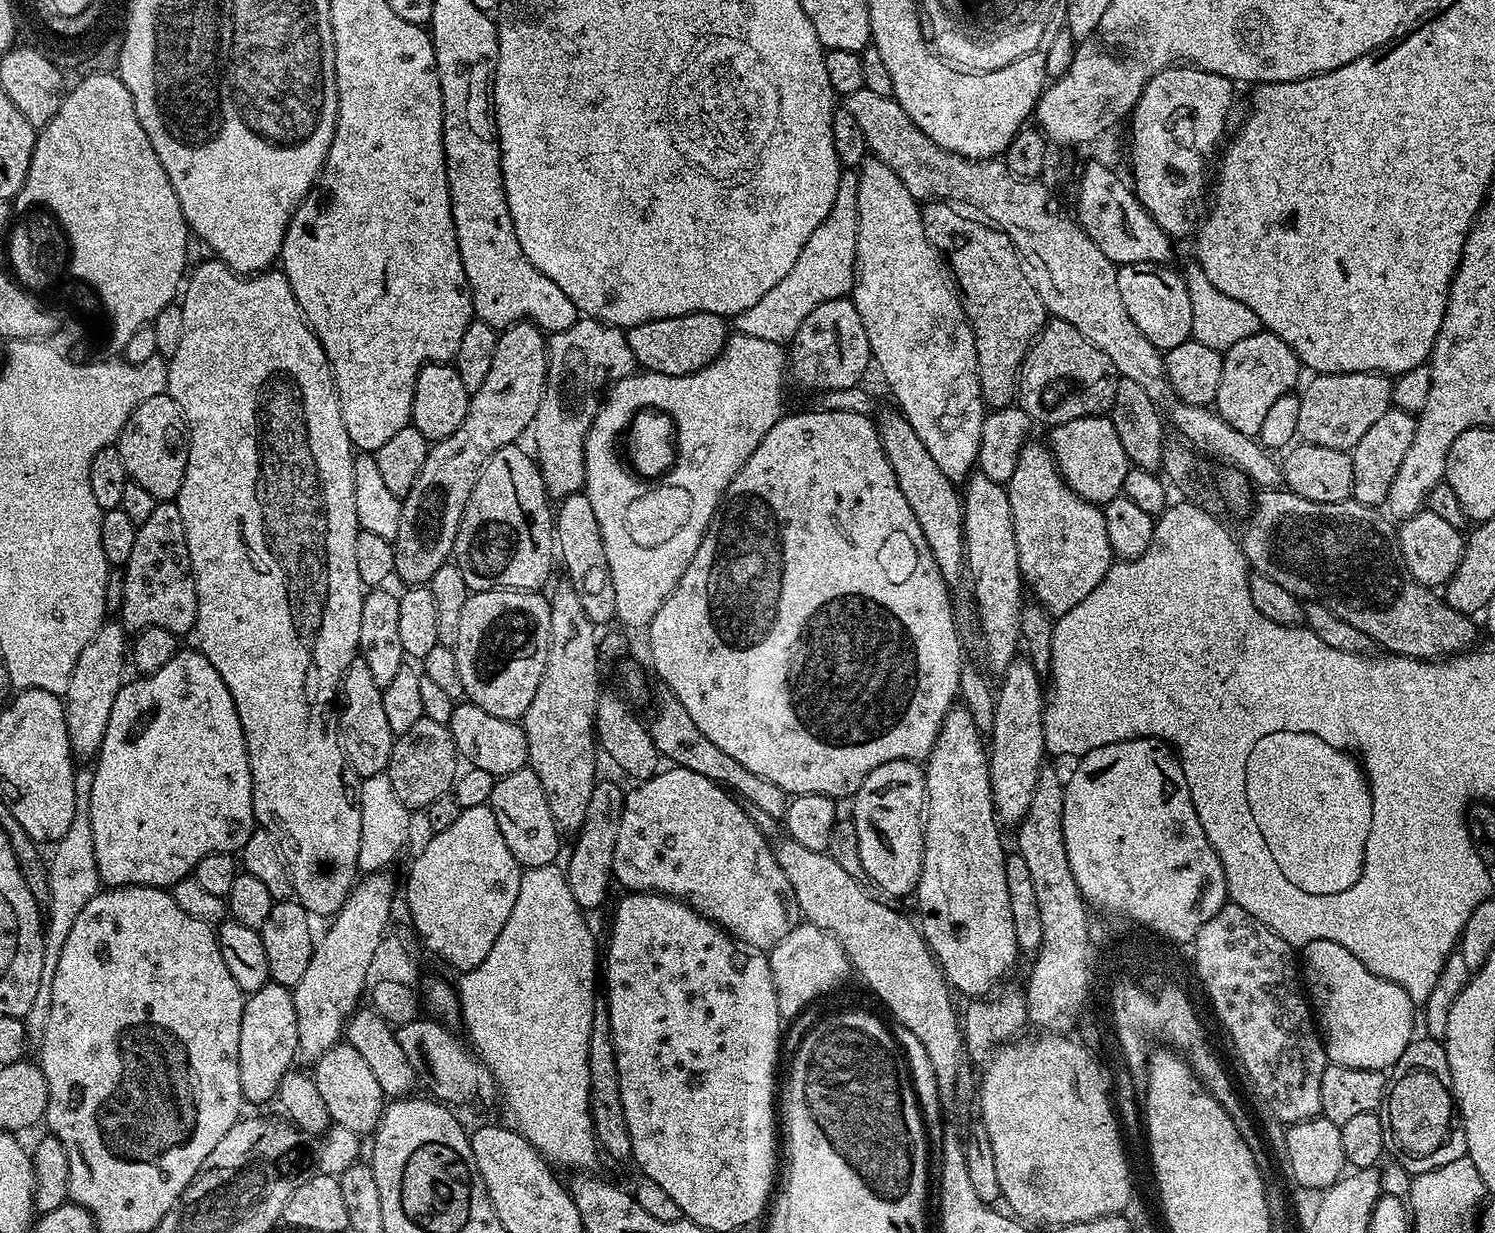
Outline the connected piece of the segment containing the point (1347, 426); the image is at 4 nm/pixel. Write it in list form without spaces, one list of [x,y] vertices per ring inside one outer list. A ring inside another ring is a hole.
[[[1343,372],[1342,374],[1316,374],[1313,380],[1305,386],[1304,392],[1299,393],[1297,437],[1303,443],[1314,446],[1330,446],[1330,450],[1342,450],[1351,453],[1354,446],[1362,439],[1362,434],[1382,418],[1388,409],[1393,407],[1392,385],[1393,381],[1387,375],[1378,372]]]

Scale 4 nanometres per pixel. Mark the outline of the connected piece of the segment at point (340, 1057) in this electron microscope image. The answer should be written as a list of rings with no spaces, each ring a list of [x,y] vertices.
[[[341,1042],[319,1056],[314,1061],[314,1068],[318,1094],[322,1094],[322,1102],[326,1102],[329,1121],[338,1126],[346,1126],[346,1130],[357,1134],[375,1133],[384,1116],[386,1097],[370,1066],[366,1066],[366,1058],[362,1058],[362,1054],[358,1054],[352,1044]]]

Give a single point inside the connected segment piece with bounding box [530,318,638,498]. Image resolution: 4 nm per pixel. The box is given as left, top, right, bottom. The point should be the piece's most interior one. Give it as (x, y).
(591, 356)

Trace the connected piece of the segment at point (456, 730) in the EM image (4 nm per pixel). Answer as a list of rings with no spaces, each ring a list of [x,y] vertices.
[[[471,702],[457,703],[454,714],[447,724],[452,732],[452,737],[456,743],[456,751],[461,757],[468,759],[467,763],[478,770],[486,770],[494,777],[502,777],[506,774],[514,774],[514,770],[525,767],[528,764],[528,743],[523,727],[515,720],[503,720],[494,718],[494,714],[486,714],[482,706]]]

